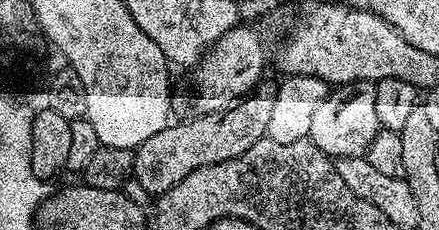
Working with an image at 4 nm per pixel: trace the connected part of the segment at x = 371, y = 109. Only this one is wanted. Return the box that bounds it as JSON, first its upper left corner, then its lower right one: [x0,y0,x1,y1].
[308,81,378,157]

